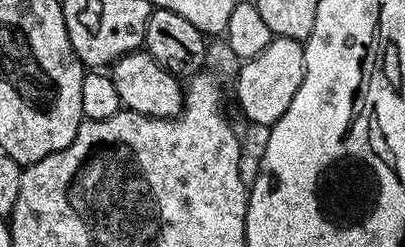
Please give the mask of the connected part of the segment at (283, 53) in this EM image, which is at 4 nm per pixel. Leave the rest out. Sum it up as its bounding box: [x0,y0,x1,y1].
[235,37,305,128]

